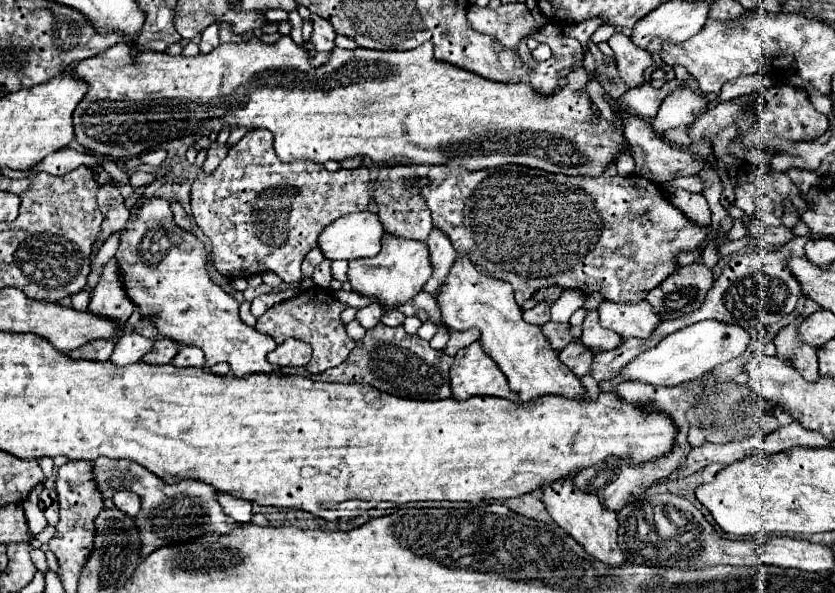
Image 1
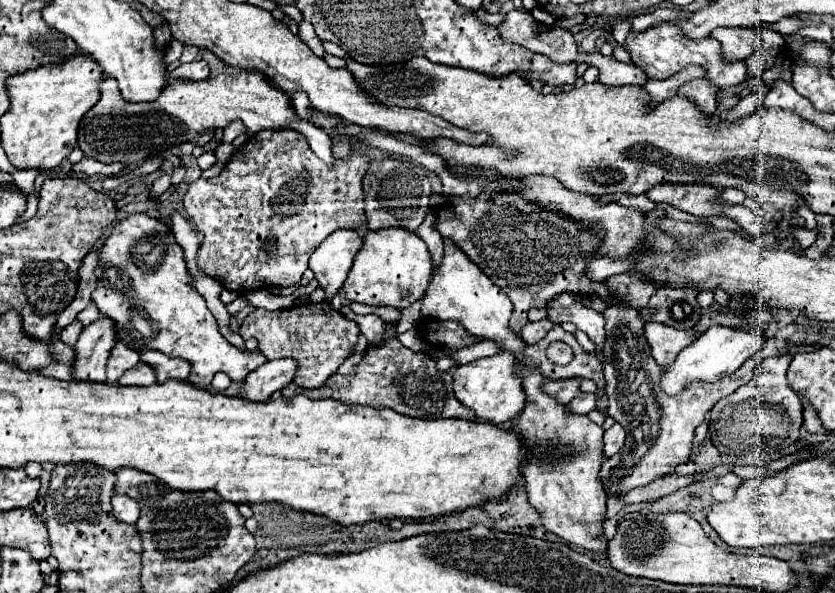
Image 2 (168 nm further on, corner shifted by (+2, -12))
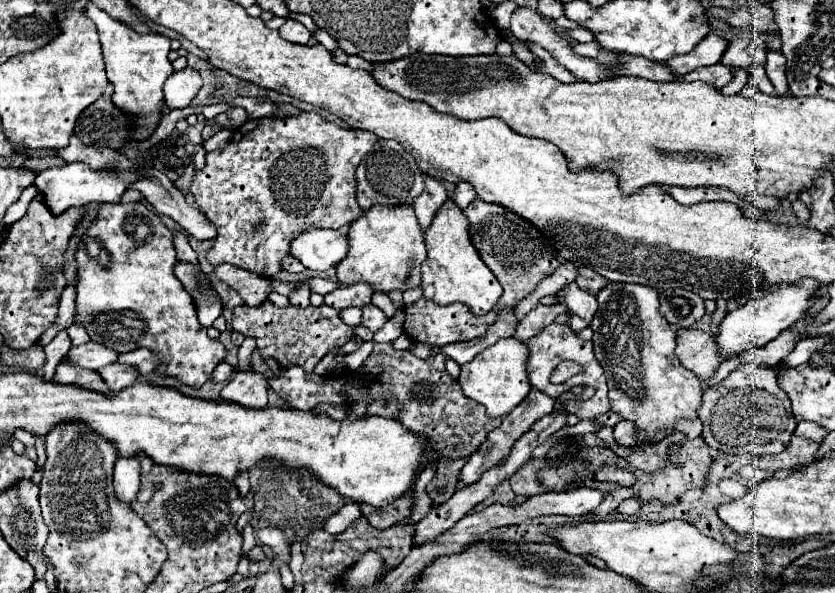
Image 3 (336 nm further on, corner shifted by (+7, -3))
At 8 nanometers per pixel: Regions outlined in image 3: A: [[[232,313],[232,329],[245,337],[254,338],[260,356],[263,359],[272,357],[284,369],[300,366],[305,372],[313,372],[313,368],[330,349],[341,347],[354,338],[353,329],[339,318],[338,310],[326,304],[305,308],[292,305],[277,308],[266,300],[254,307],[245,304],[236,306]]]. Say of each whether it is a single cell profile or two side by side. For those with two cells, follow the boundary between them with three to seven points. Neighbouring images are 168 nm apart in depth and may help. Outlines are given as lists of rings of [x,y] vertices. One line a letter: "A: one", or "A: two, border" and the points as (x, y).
A: one

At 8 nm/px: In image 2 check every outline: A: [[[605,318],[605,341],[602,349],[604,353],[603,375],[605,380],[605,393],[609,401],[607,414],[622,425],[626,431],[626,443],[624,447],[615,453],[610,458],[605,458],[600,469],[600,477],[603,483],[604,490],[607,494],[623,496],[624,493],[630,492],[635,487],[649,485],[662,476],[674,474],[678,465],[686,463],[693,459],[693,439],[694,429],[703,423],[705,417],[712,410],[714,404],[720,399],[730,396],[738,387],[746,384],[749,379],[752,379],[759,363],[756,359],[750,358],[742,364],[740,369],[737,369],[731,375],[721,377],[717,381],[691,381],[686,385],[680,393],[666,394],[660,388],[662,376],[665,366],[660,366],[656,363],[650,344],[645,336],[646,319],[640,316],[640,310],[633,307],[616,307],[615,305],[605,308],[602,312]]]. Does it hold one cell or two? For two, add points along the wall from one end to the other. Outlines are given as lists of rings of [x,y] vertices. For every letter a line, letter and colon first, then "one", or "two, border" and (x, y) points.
A: one

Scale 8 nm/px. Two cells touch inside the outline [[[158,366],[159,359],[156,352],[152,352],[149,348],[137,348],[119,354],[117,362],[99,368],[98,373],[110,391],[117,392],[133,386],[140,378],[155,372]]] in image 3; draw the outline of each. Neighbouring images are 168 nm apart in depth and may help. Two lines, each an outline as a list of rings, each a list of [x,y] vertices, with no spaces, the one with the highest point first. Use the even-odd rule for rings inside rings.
[[[137,348],[136,350],[119,354],[117,362],[136,367],[140,377],[147,377],[151,372],[155,372],[159,366],[159,359],[156,352],[152,352],[149,348]]]
[[[115,362],[113,364],[108,364],[107,367],[99,368],[98,373],[112,392],[117,392],[129,386],[133,386],[133,384],[141,378],[139,372],[136,371],[136,367],[120,364],[120,362]]]

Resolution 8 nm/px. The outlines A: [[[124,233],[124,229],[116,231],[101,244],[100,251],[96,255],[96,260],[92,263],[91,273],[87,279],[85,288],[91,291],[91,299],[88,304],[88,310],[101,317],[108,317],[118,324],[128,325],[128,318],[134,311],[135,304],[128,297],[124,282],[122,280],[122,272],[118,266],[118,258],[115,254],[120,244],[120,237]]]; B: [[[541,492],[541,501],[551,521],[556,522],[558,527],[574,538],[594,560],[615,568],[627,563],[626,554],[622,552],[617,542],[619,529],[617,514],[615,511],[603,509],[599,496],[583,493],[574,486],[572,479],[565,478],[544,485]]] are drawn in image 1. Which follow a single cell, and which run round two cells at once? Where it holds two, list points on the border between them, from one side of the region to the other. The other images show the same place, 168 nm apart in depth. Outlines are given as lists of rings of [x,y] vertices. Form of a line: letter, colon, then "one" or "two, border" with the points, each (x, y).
A: two, border (114, 256), (101, 268), (97, 283), (91, 292)
B: one

